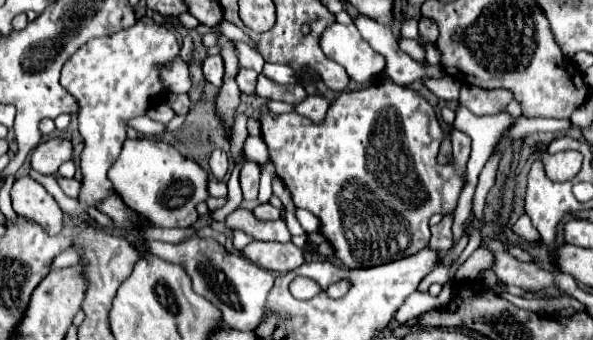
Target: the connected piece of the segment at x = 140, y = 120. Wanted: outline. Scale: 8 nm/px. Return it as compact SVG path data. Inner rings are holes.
M147 116L138 117L129 121L128 126L136 129L147 137L160 136L165 132L166 126L160 122L151 120Z

